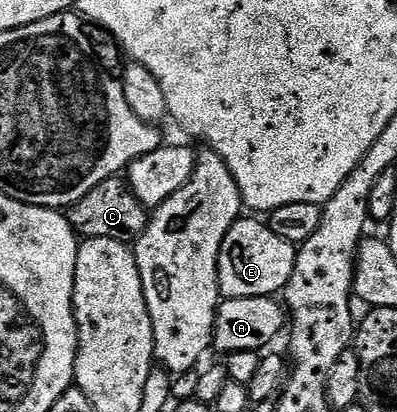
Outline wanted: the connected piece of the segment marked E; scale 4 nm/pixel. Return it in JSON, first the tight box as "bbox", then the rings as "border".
{"bbox":[218,219,297,297],"border":[[[241,219],[230,227],[222,243],[218,259],[220,291],[230,297],[271,297],[279,294],[288,285],[296,270],[297,246],[286,239],[278,239],[263,220]]]}

